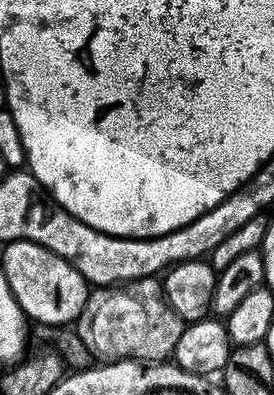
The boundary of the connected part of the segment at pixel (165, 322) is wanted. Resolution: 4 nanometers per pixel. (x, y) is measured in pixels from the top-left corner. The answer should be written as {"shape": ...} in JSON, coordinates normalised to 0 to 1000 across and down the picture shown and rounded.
{"shape":[[[577,704],[493,706],[482,716],[442,716],[416,727],[347,727],[310,762],[310,782],[288,795],[281,830],[288,858],[318,889],[347,899],[350,916],[420,919],[427,911],[504,909],[507,916],[599,916],[639,894],[639,876],[672,833],[664,803],[631,792],[595,749],[595,722]]]}

